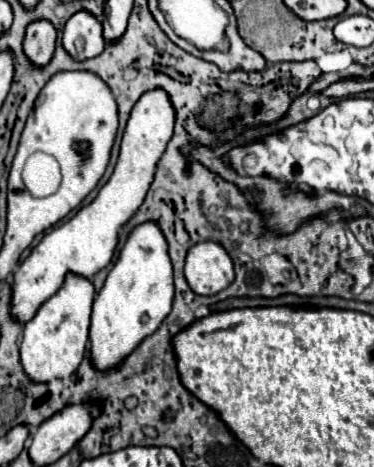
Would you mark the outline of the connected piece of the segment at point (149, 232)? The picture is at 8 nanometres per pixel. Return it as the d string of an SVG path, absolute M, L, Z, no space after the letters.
M157 222L135 226L93 302L91 314L91 360L99 370L117 366L145 336L153 334L173 302L173 266L167 240Z

